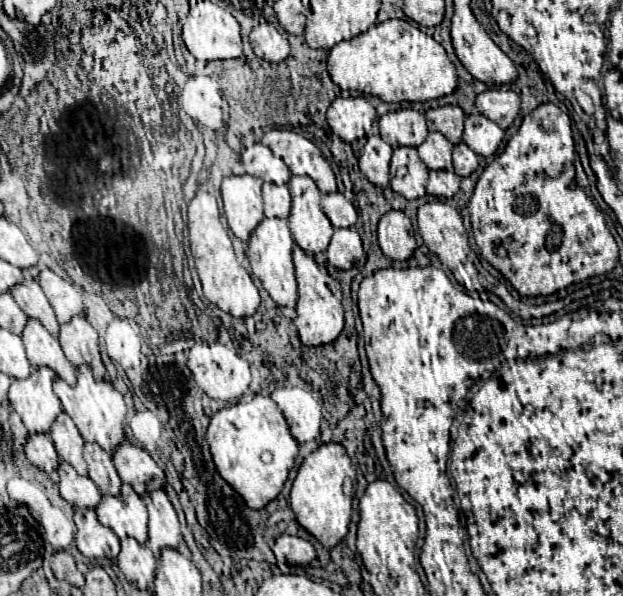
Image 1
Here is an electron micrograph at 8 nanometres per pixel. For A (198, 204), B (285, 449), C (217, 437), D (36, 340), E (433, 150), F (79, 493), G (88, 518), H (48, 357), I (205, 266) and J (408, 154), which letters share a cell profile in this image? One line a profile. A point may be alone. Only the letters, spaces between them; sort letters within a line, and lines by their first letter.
A I
B C
D H
E
F
G
J

